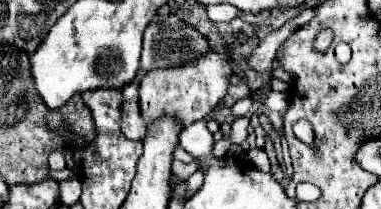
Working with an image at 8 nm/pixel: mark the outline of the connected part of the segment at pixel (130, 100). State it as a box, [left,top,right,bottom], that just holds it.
[121,69,147,141]

